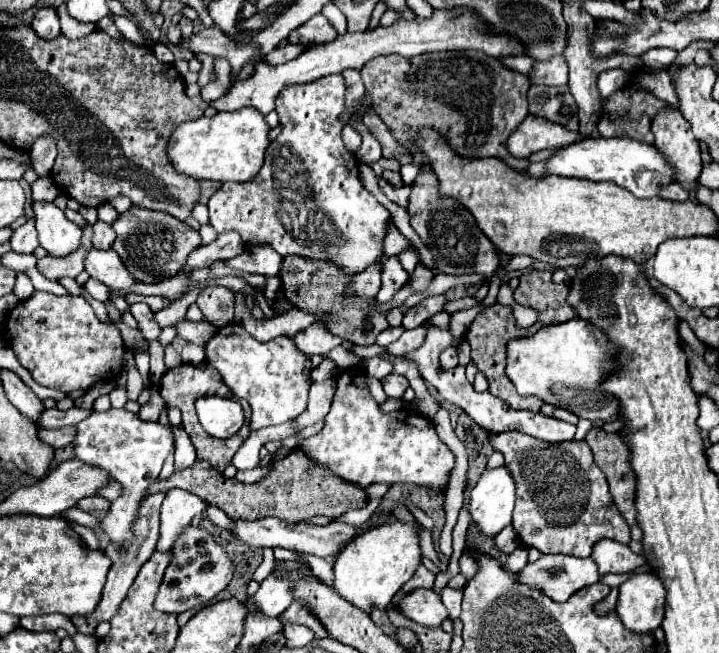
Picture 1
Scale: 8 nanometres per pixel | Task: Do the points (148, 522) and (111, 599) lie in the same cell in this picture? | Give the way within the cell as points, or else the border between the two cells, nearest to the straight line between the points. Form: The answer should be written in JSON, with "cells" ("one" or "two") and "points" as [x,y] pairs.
{"cells":"one","points":[[128,559]]}

